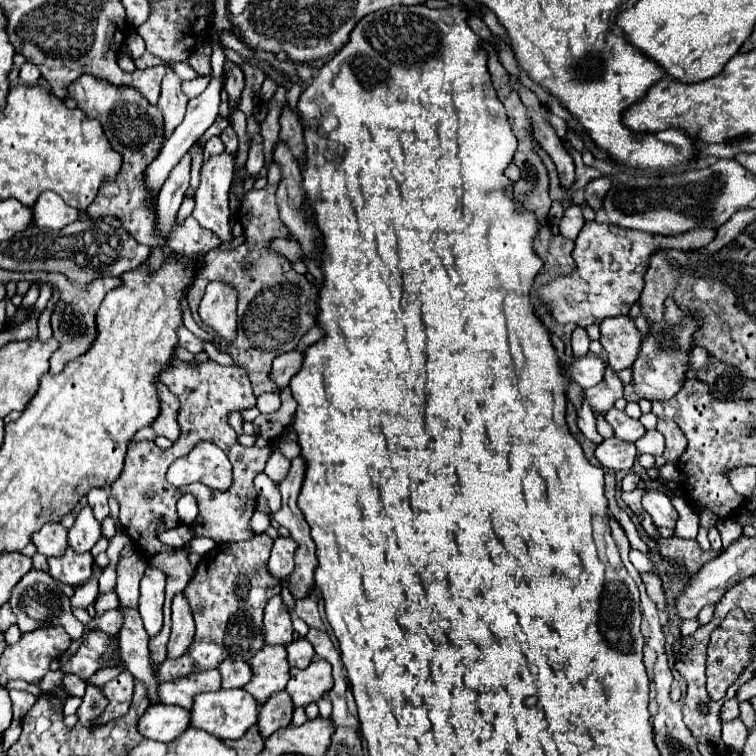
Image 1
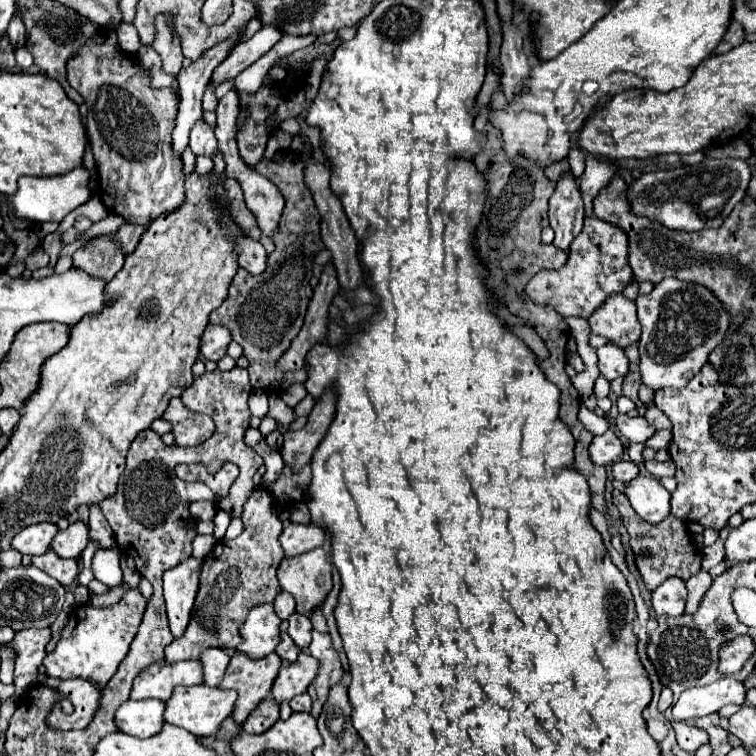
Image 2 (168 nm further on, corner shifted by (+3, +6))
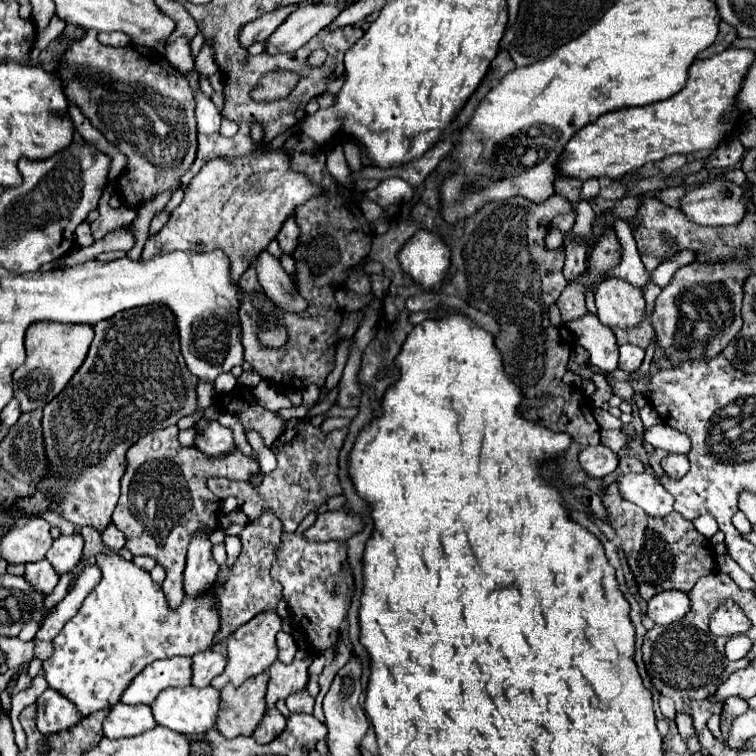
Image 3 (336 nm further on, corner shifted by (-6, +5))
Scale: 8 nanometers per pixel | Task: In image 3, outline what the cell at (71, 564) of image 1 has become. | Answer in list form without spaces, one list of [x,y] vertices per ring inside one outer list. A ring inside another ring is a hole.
[[[41,560],[41,562],[33,562],[33,564],[25,566],[25,580],[31,586],[39,588],[39,592],[43,592],[43,596],[47,596],[57,586],[59,574],[53,570],[53,566],[47,560]]]

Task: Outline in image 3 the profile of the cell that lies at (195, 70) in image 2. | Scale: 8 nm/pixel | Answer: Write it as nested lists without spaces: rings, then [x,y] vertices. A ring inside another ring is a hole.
[[[299,4],[283,6],[283,8],[277,8],[277,10],[269,12],[269,14],[263,14],[261,18],[249,22],[249,24],[241,30],[239,42],[241,42],[245,48],[249,48],[253,42],[267,40],[267,38],[277,30],[277,26],[281,26],[281,24],[287,20],[287,16],[289,16],[291,12],[295,12],[297,8],[299,8]]]

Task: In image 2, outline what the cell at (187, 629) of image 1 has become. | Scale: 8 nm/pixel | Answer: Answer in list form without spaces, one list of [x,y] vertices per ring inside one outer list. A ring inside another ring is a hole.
[[[190,557],[182,561],[178,567],[168,569],[164,573],[164,599],[168,611],[168,625],[176,639],[184,635],[190,623],[190,611],[198,591],[200,567],[202,561]]]

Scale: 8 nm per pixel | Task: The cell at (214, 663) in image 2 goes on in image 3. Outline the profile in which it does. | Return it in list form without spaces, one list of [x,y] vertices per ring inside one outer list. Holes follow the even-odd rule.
[[[205,650],[195,654],[191,658],[191,668],[193,668],[191,684],[197,688],[209,686],[211,680],[223,672],[223,666],[227,666],[227,658],[215,650]]]

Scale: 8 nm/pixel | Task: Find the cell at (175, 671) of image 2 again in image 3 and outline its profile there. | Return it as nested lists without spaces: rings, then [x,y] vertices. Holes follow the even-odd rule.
[[[175,656],[167,660],[155,660],[139,676],[133,678],[129,688],[123,692],[123,704],[151,704],[155,696],[169,686],[191,684],[191,658]]]

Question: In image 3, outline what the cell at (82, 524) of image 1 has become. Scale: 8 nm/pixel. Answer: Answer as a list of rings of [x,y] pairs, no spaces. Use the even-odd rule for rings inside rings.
[[[75,534],[75,536],[59,536],[57,540],[53,540],[53,546],[49,548],[45,558],[51,562],[55,572],[63,576],[79,564],[81,556],[83,556],[83,536]]]

